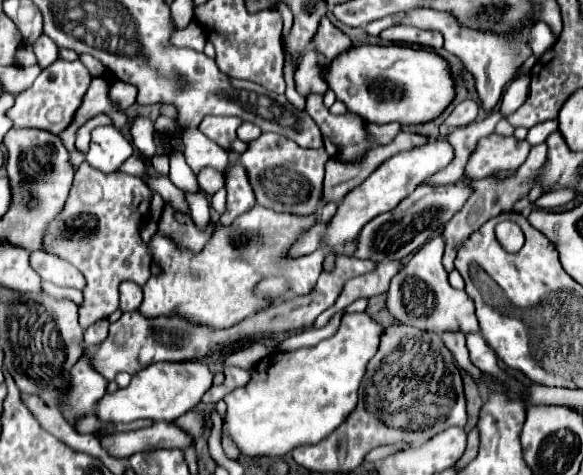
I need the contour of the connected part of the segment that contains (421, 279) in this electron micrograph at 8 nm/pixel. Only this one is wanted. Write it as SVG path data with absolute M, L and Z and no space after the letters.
M440 233L438 237L434 237L432 241L428 241L428 245L422 245L412 259L406 263L404 267L404 275L396 275L390 283L390 291L388 291L388 311L394 315L394 319L418 327L418 329L426 329L426 331L478 331L478 321L474 315L474 305L472 299L468 297L466 291L456 291L454 287L450 287L446 271L442 267L442 255L444 255L444 235Z

